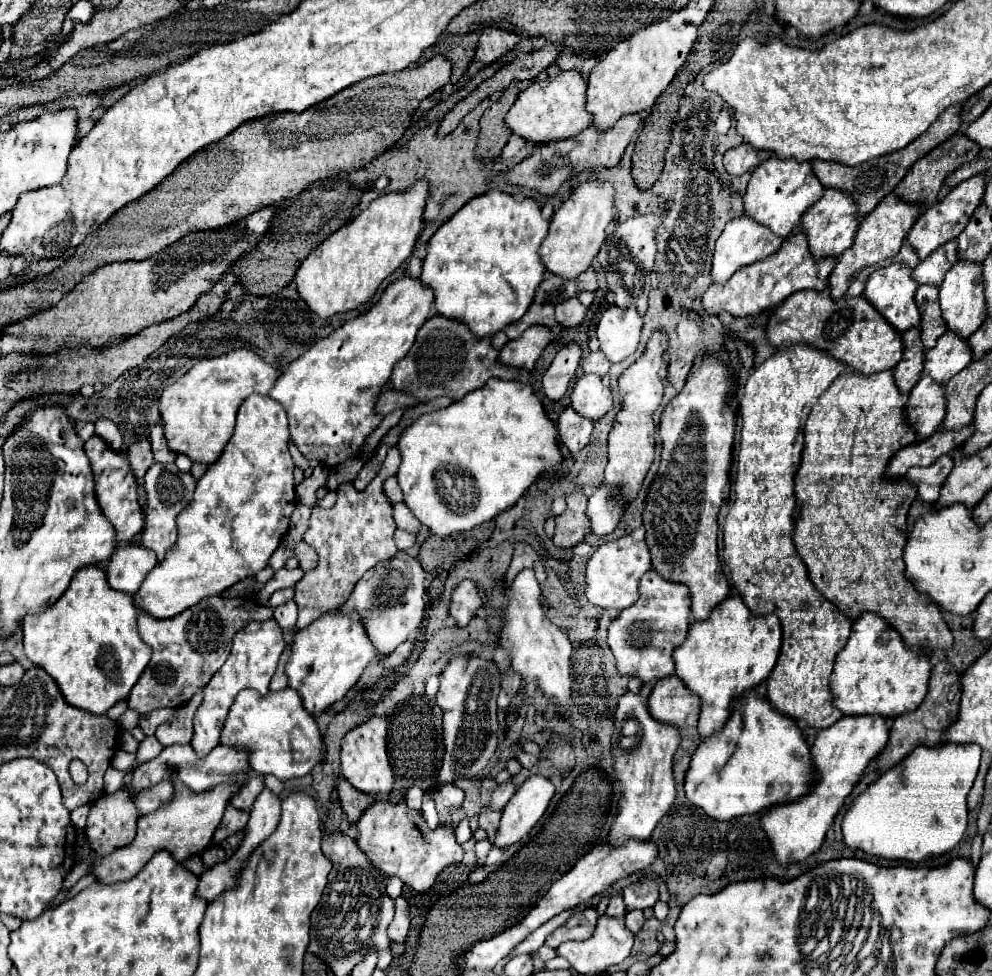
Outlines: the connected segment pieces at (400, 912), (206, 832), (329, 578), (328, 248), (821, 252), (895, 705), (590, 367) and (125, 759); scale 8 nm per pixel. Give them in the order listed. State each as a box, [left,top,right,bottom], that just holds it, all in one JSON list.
[[388,898,410,942],[94,782,242,884],[294,452,400,630],[294,178,430,318],[794,190,858,260],[830,614,930,718],[582,352,612,376],[112,750,136,774]]

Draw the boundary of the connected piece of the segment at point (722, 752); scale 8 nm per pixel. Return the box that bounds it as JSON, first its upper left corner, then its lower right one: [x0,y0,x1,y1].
[684,690,814,820]

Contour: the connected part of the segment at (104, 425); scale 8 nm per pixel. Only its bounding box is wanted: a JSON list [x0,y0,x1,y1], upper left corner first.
[96,418,122,450]

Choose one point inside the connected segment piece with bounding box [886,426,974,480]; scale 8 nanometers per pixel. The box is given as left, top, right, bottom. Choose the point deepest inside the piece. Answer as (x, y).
(922, 454)

